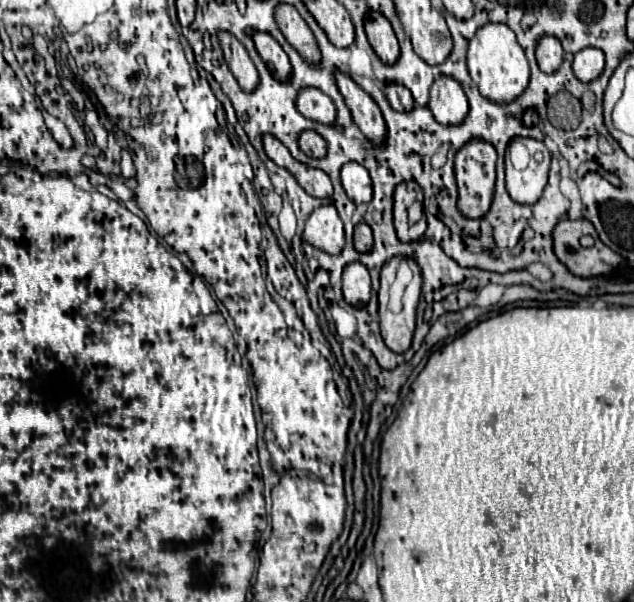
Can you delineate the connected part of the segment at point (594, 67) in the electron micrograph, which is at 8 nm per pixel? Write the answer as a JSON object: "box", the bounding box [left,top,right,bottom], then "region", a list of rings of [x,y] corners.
{"box":[574,47,604,83],"region":[[[586,47],[582,51],[578,51],[574,55],[574,73],[582,83],[590,83],[594,79],[598,79],[598,75],[602,75],[604,71],[604,55],[600,49],[594,47]]]}

